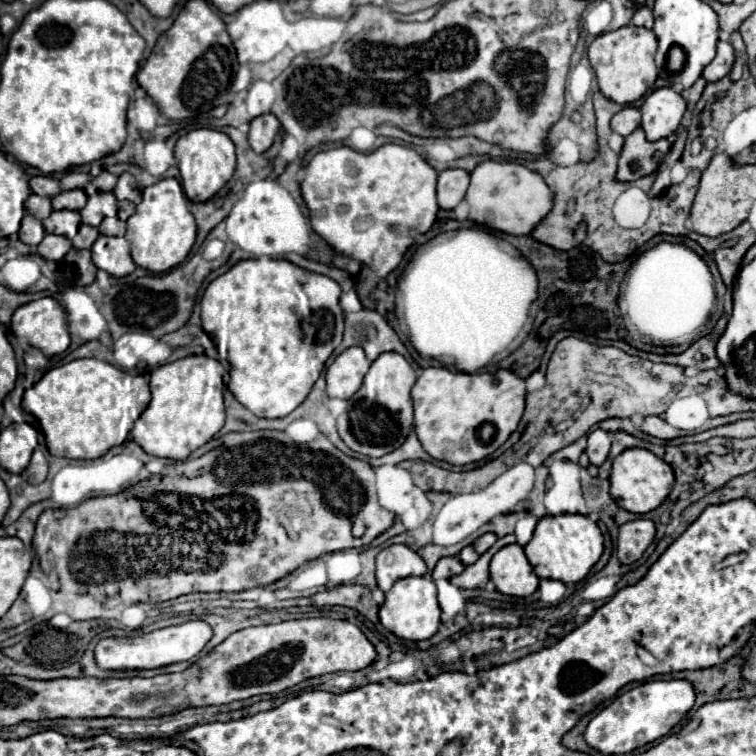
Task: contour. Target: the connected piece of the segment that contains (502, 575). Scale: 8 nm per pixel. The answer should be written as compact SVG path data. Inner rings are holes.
M507 545L499 549L489 565L491 581L497 591L511 597L529 597L539 587L539 577L533 573L523 547Z

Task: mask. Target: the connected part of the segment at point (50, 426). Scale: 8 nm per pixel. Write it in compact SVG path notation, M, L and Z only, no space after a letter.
M75 359L47 371L41 381L25 391L21 406L39 419L51 455L99 459L127 439L133 423L149 405L149 399L146 375L129 375L99 359Z

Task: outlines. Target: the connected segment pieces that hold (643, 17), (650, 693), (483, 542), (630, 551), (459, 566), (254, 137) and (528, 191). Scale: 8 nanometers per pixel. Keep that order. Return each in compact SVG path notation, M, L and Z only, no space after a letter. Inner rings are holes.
M639 5L631 17L631 25L641 25L651 29L653 27L653 11L647 5Z
M655 679L637 685L619 695L599 715L595 715L585 731L585 741L605 755L627 755L637 747L665 737L693 707L695 689L685 679Z
M485 533L485 535L481 535L479 539L475 539L473 547L475 547L475 551L477 551L479 555L483 555L495 541L497 541L497 535L493 535L493 533Z
M633 519L619 527L617 557L621 563L635 563L655 537L655 523L649 519Z
M443 557L439 559L439 563L433 569L433 579L451 579L455 575L459 575L465 569L465 565L457 559L457 557Z
M267 113L267 115L259 115L251 121L251 129L249 129L249 145L255 153L265 153L271 145L273 139L279 131L279 121L275 115Z
M483 161L471 171L471 185L465 201L469 203L471 221L509 235L529 235L533 227L549 213L553 193L539 173L529 171L519 163Z

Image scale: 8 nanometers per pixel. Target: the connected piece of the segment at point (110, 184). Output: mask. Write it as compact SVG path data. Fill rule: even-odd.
M103 169L101 175L93 179L93 185L95 185L99 191L113 191L115 183L117 183L117 177L111 175L107 169Z

